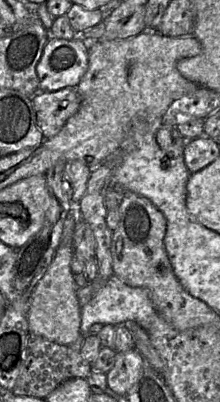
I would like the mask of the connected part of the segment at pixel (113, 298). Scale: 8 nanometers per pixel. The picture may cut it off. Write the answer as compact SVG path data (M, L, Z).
M113 275L93 293L91 300L81 305L81 334L89 336L93 324L116 325L126 321L135 321L147 331L158 317L145 288L129 286Z

